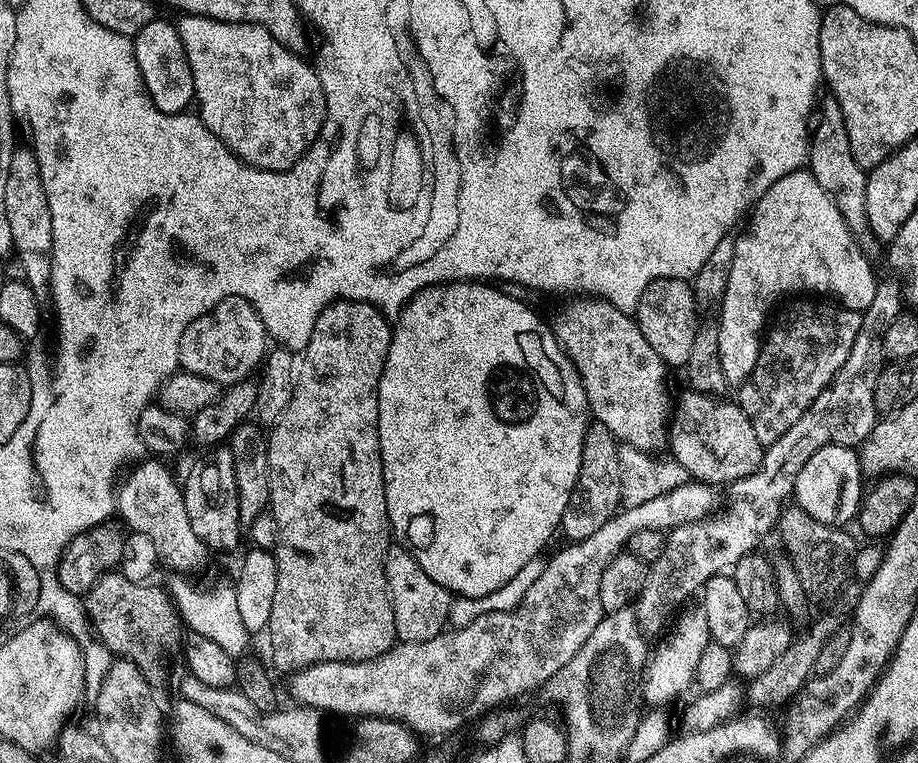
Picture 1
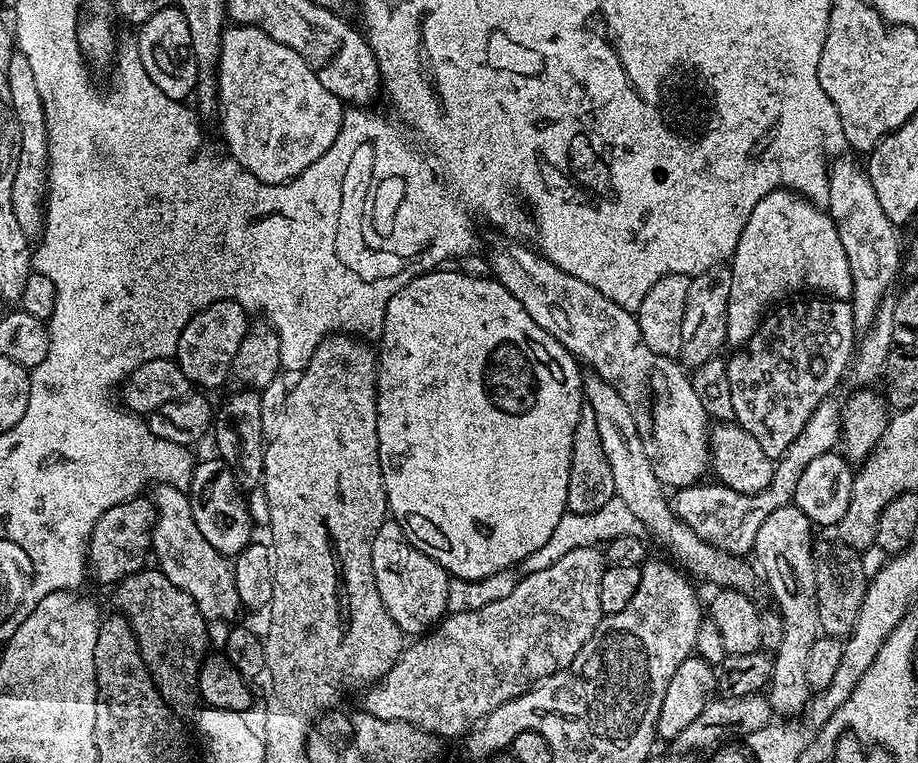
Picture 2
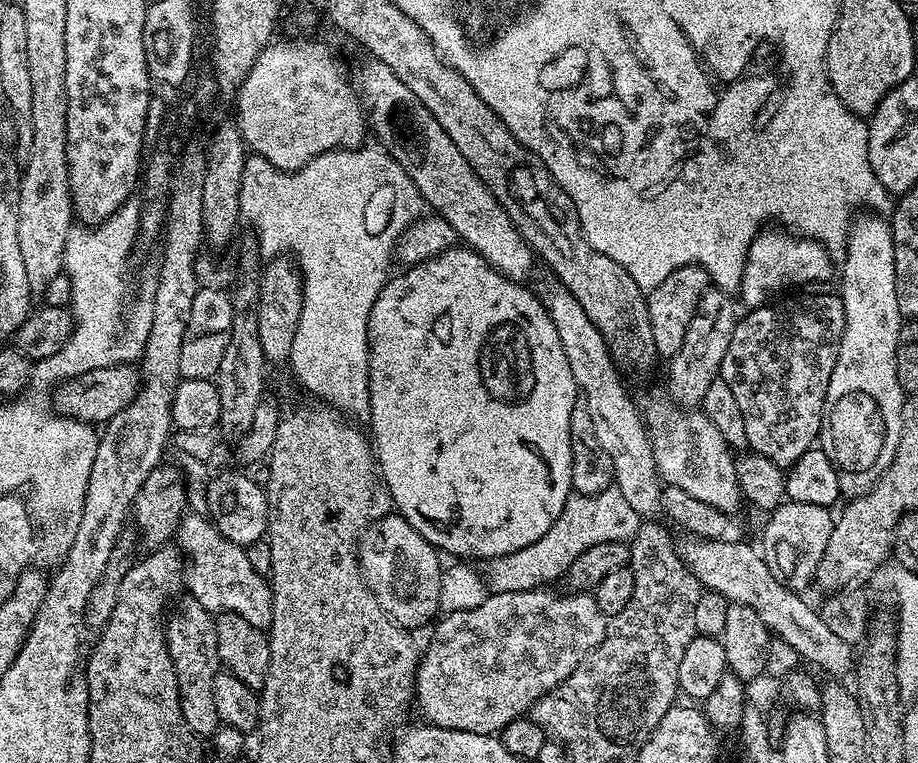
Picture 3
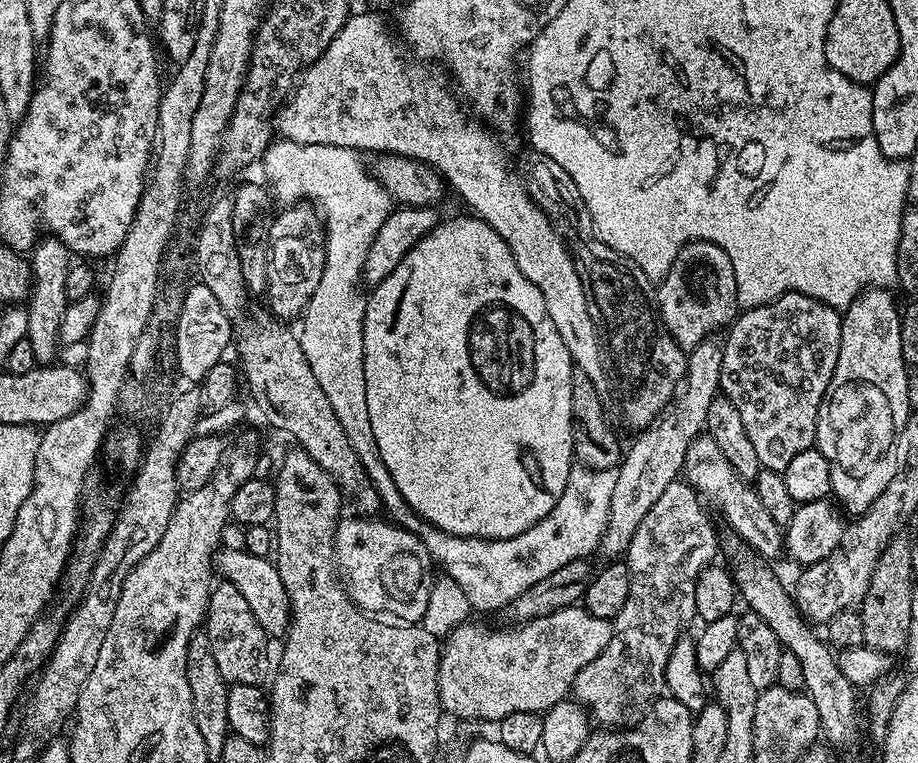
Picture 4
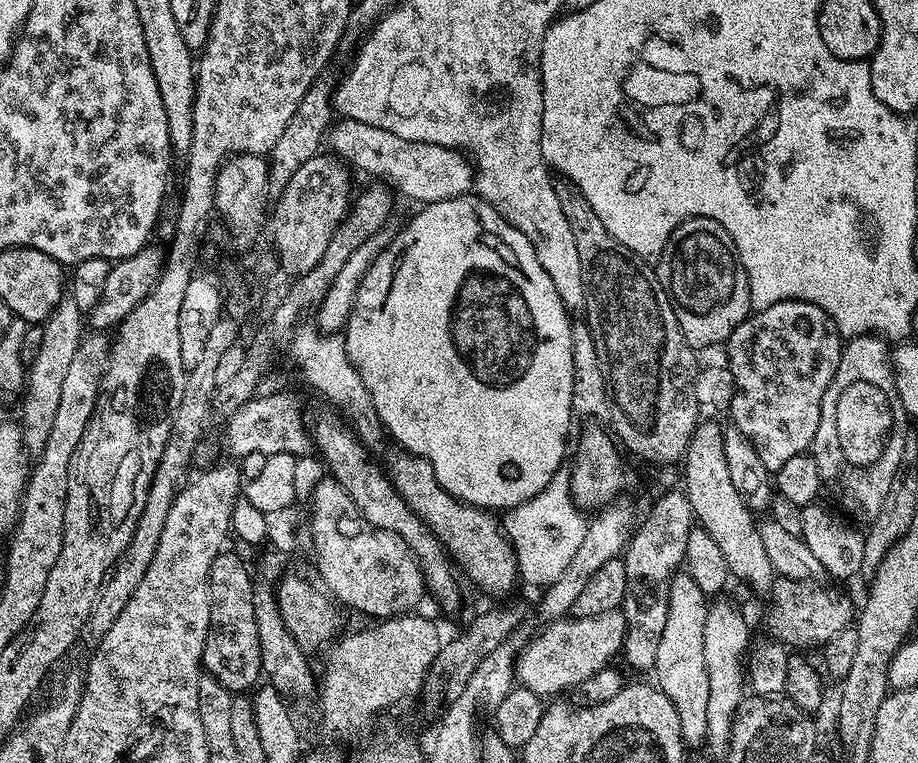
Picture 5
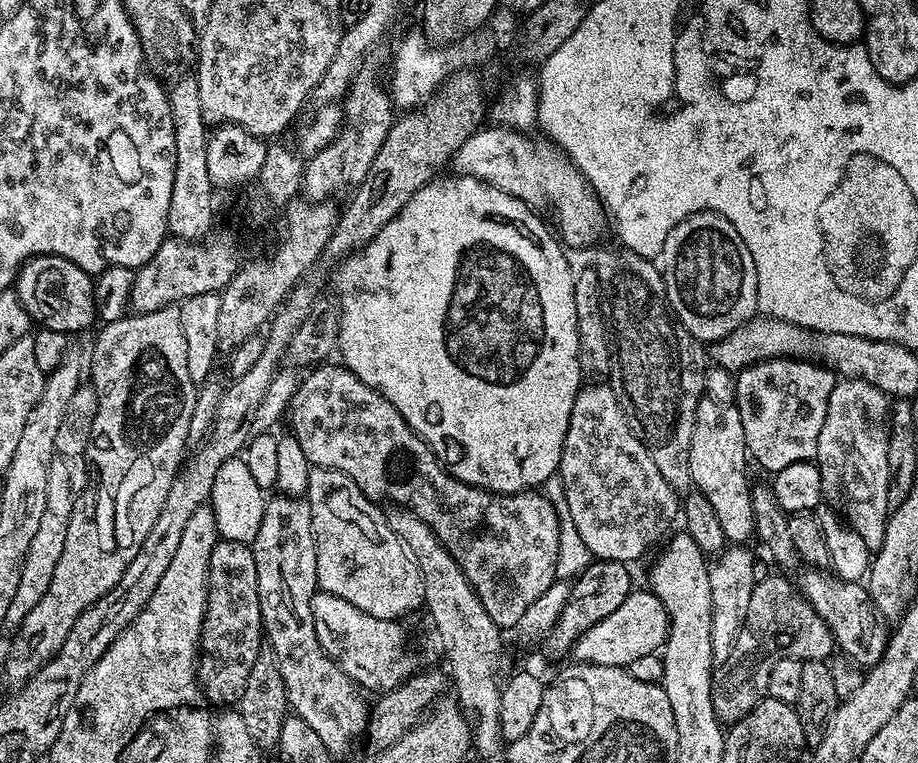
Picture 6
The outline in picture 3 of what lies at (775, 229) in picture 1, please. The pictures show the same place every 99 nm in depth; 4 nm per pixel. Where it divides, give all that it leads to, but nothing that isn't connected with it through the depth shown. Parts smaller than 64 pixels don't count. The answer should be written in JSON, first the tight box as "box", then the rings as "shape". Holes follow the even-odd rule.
{"box":[738,230,833,309],"shape":[[[761,230],[748,247],[748,257],[742,270],[738,300],[745,309],[760,308],[769,303],[783,288],[795,284],[820,284],[832,276],[833,253],[817,240],[801,238],[787,230]]]}

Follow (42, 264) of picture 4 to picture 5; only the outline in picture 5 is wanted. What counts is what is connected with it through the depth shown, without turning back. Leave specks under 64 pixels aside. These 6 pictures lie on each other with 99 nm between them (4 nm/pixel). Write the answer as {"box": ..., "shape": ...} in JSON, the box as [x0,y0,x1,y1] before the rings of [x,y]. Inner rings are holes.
{"box":[18,298,86,458],"shape":[[[71,298],[61,299],[60,305],[56,307],[43,325],[42,347],[38,350],[38,358],[30,365],[26,372],[26,393],[24,400],[24,413],[18,419],[18,427],[22,438],[24,439],[24,451],[29,457],[38,458],[46,450],[46,438],[50,438],[50,426],[54,426],[54,414],[58,414],[58,398],[62,398],[62,381],[66,379],[66,373],[69,370],[70,362],[74,359],[75,352],[81,340],[86,335],[86,320],[78,310],[78,306]]]}

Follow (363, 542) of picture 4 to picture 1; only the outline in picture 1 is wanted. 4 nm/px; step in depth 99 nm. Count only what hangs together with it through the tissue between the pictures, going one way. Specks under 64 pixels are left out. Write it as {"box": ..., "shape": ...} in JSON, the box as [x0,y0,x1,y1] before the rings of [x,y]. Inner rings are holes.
{"box":[384,547,454,644],"shape":[[[389,547],[388,553],[384,555],[384,573],[388,583],[388,596],[392,599],[397,641],[405,644],[426,642],[445,631],[454,597],[445,588],[438,586],[438,582],[434,582],[434,578],[430,578],[430,574],[426,574],[422,566],[418,566],[407,548]]]}

